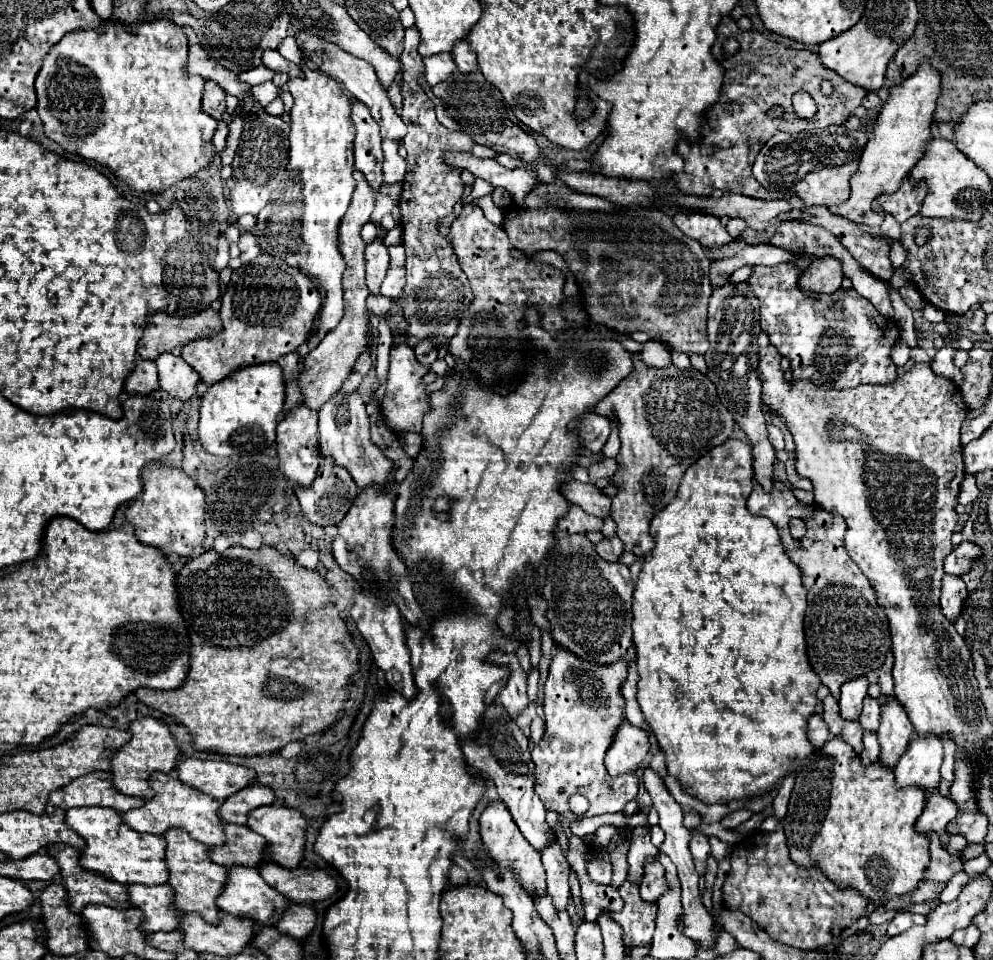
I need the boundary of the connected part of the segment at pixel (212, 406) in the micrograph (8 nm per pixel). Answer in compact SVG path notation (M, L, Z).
M277 362L243 366L231 376L213 384L201 396L199 440L213 456L259 454L275 442L277 420L283 412L285 380Z

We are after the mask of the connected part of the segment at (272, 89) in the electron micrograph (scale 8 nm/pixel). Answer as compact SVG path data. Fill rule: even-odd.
M269 80L269 82L263 82L263 84L259 84L259 86L253 86L253 94L255 94L255 98L259 100L259 104L267 106L271 100L277 98L277 86Z

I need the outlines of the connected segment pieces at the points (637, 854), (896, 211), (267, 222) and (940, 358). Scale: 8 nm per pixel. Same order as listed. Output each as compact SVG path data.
M649 824L647 826L637 826L633 830L633 838L631 838L631 848L627 854L627 862L629 862L629 872L627 872L627 880L629 882L637 882L641 884L643 880L643 858L647 856L657 856L657 848L651 844L649 838Z
M907 176L897 192L881 194L875 206L879 206L879 210L883 212L893 214L897 222L905 222L907 218L919 212L919 204L923 202L923 198L925 198L925 182L917 182L913 186L911 178Z
M301 66L301 68L305 74L301 78L289 78L287 82L291 96L295 98L295 104L291 108L291 132L289 132L291 152L289 152L289 164L285 170L285 176L299 176L299 178L293 178L295 182L299 182L299 194L297 196L295 194L291 196L289 192L273 194L271 196L273 202L269 202L267 208L263 208L257 216L253 236L265 254L269 254L271 258L281 258L281 262L301 270L311 282L315 282L315 286L319 286L319 290L323 290L323 308L315 320L317 332L311 330L309 340L307 340L309 348L315 348L321 342L321 338L325 338L325 334L337 326L345 308L341 280L343 280L343 272L347 270L347 264L339 250L339 224L349 208L351 194L355 190L355 178L353 178L355 126L351 120L351 100L347 92L341 88L341 84L319 70L311 70L307 66Z
M943 344L943 346L939 348L939 352L935 354L931 366L933 366L933 370L935 370L937 374L941 374L941 376L945 374L945 378L951 378L955 384L959 384L959 382L961 382L961 370L953 366L953 354L955 354L955 352L957 352L955 346Z

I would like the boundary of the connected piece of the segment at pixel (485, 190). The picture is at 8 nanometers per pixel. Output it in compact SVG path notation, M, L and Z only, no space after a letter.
M476 177L471 196L474 198L480 198L482 196L491 194L493 190L494 187L489 182Z

